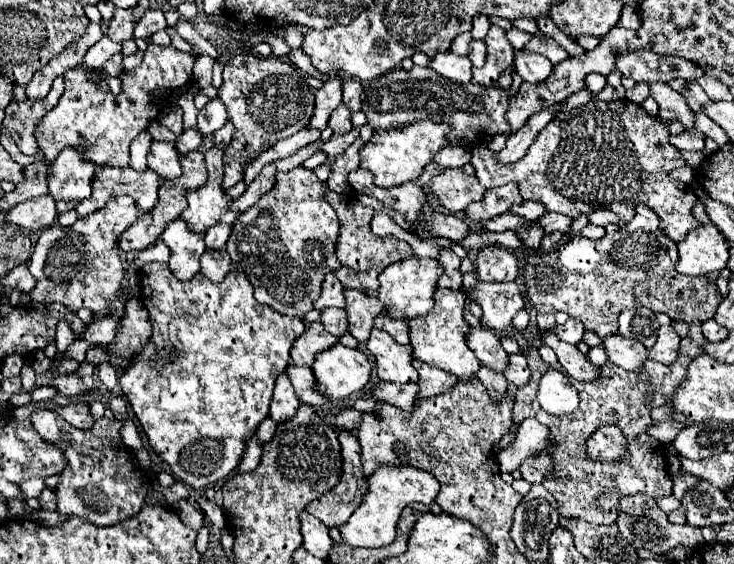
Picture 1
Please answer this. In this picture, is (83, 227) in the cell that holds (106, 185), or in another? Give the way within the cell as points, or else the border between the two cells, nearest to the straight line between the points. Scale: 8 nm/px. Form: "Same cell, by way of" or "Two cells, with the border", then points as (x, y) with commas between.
Two cells, with the border (80, 217), (89, 216), (105, 208), (106, 204), (112, 199), (112, 196), (117, 195), (132, 196), (137, 202), (140, 213)

